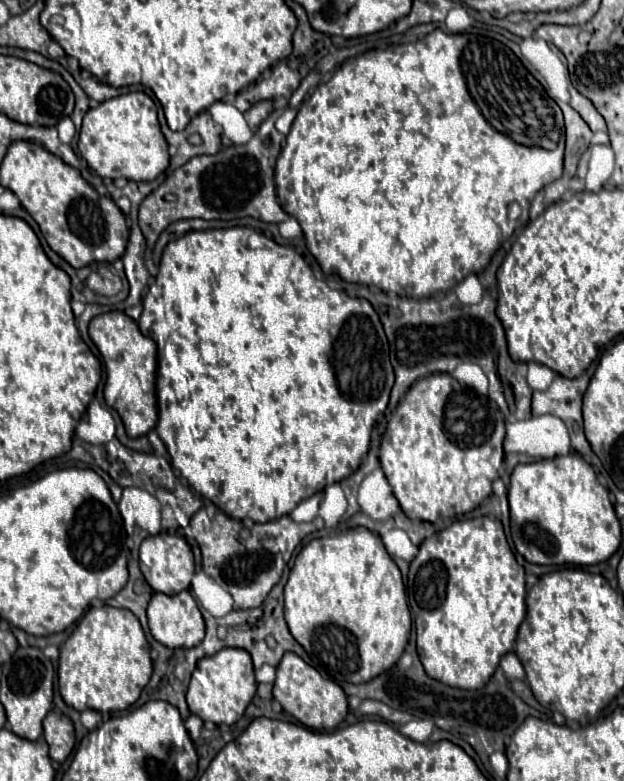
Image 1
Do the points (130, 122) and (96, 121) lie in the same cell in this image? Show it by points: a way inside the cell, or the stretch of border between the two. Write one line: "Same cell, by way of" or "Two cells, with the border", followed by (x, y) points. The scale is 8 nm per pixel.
Same cell, by way of (113, 129)

